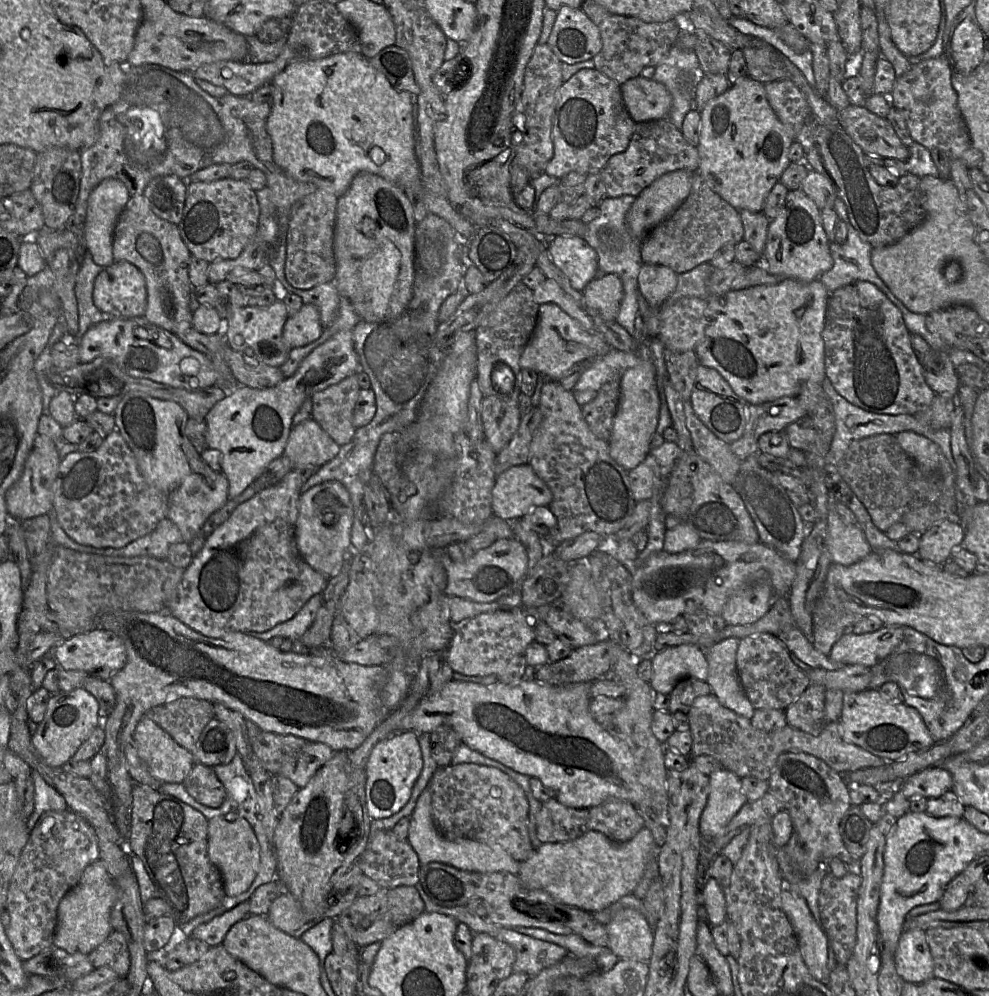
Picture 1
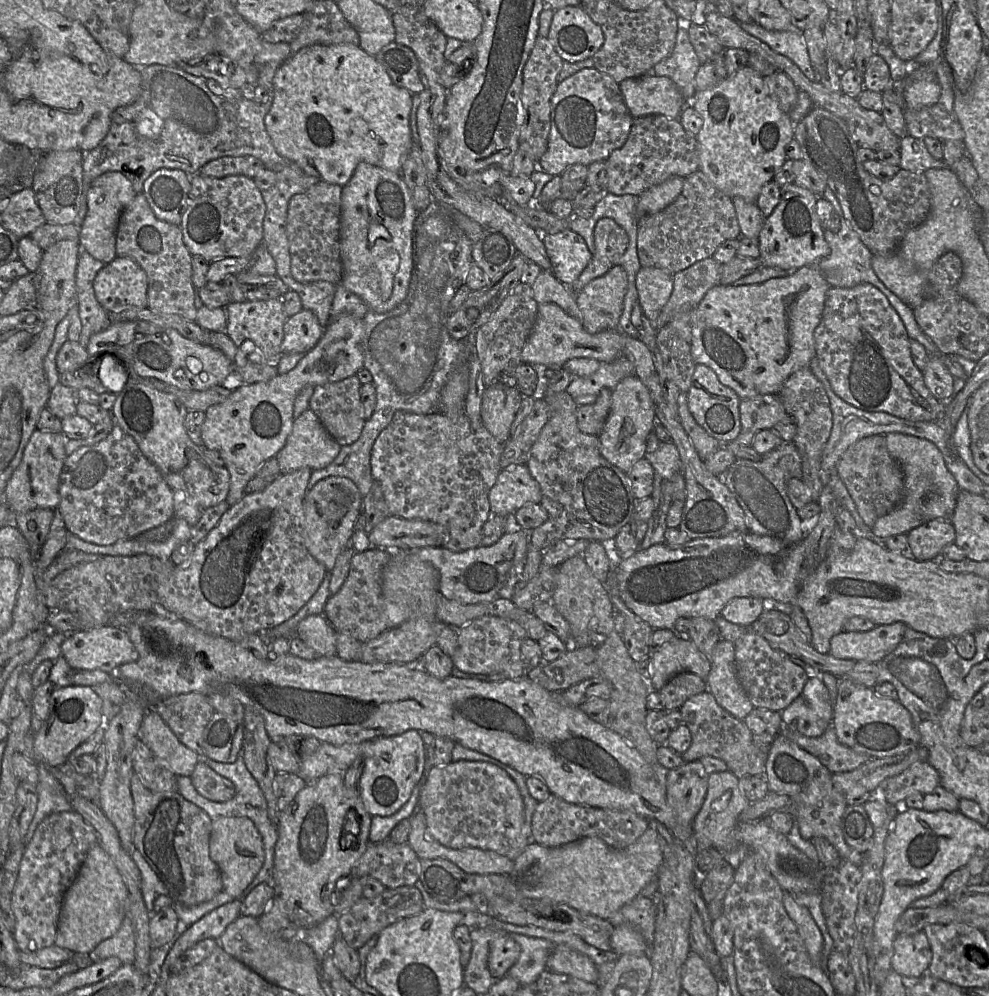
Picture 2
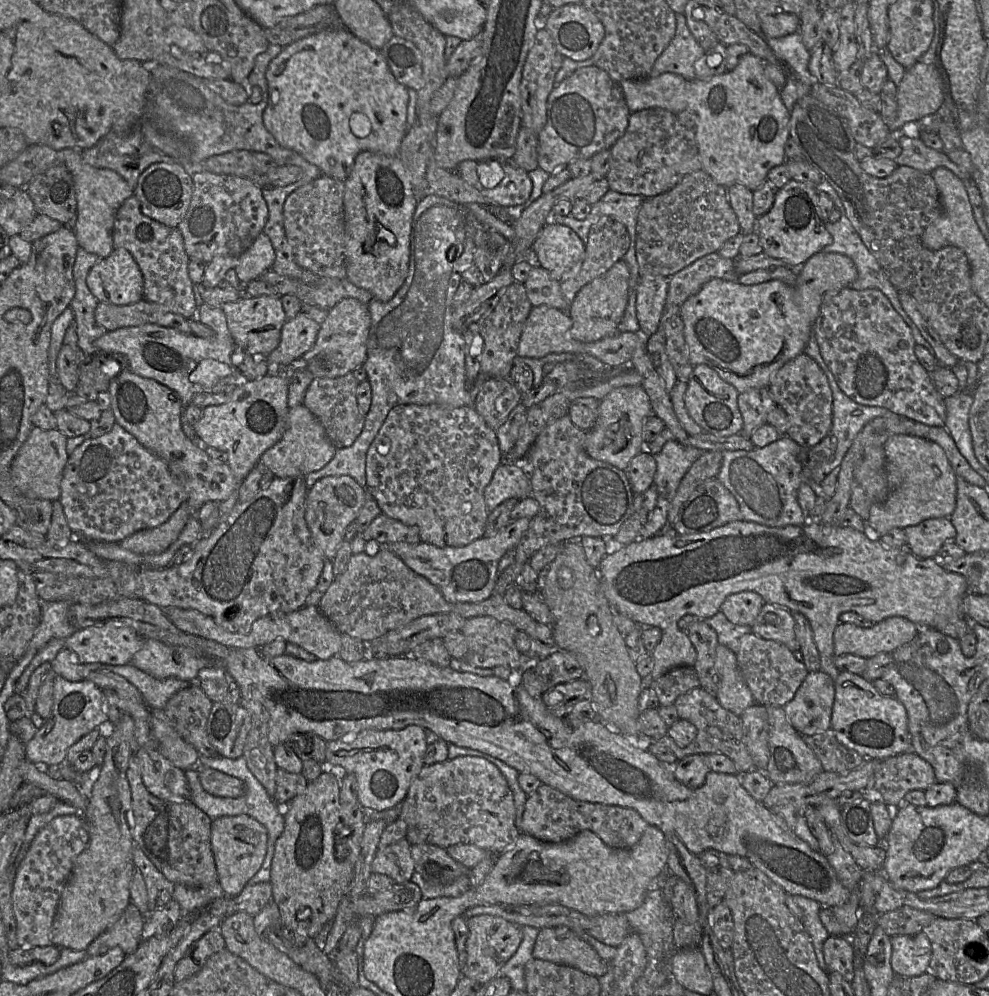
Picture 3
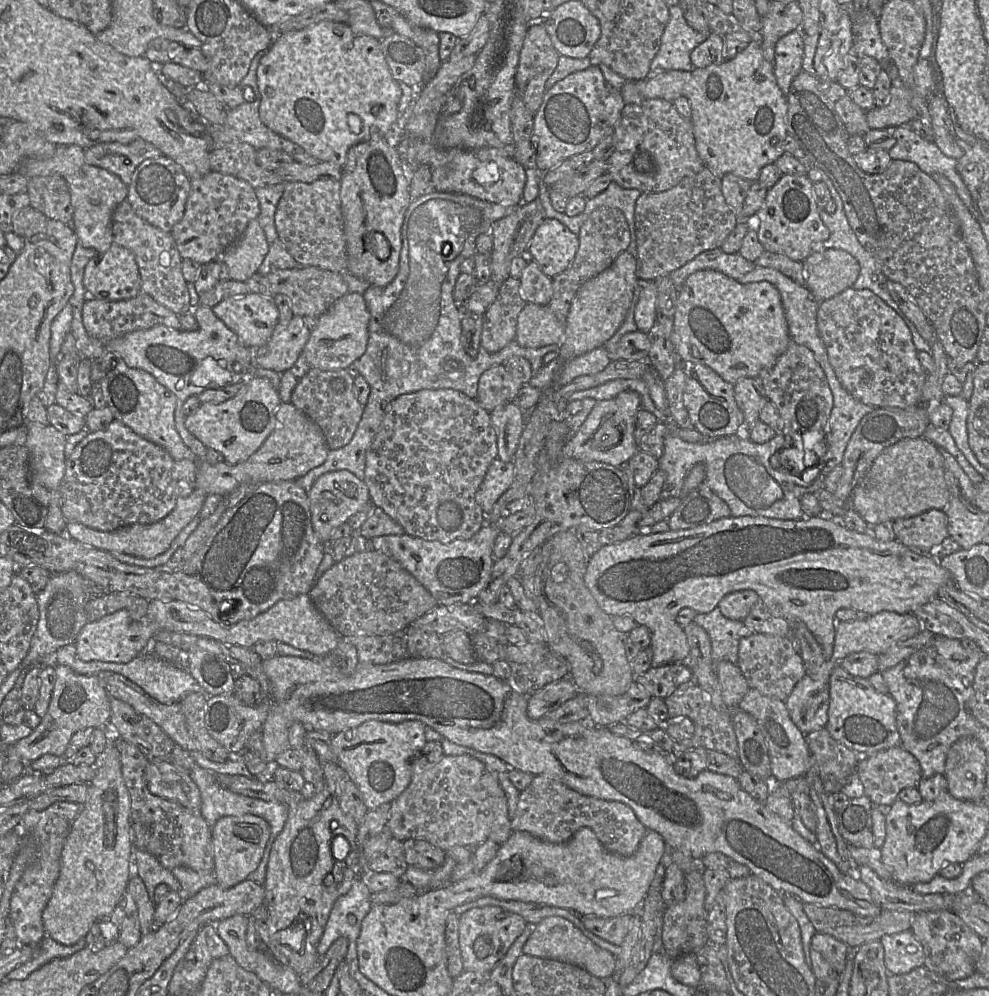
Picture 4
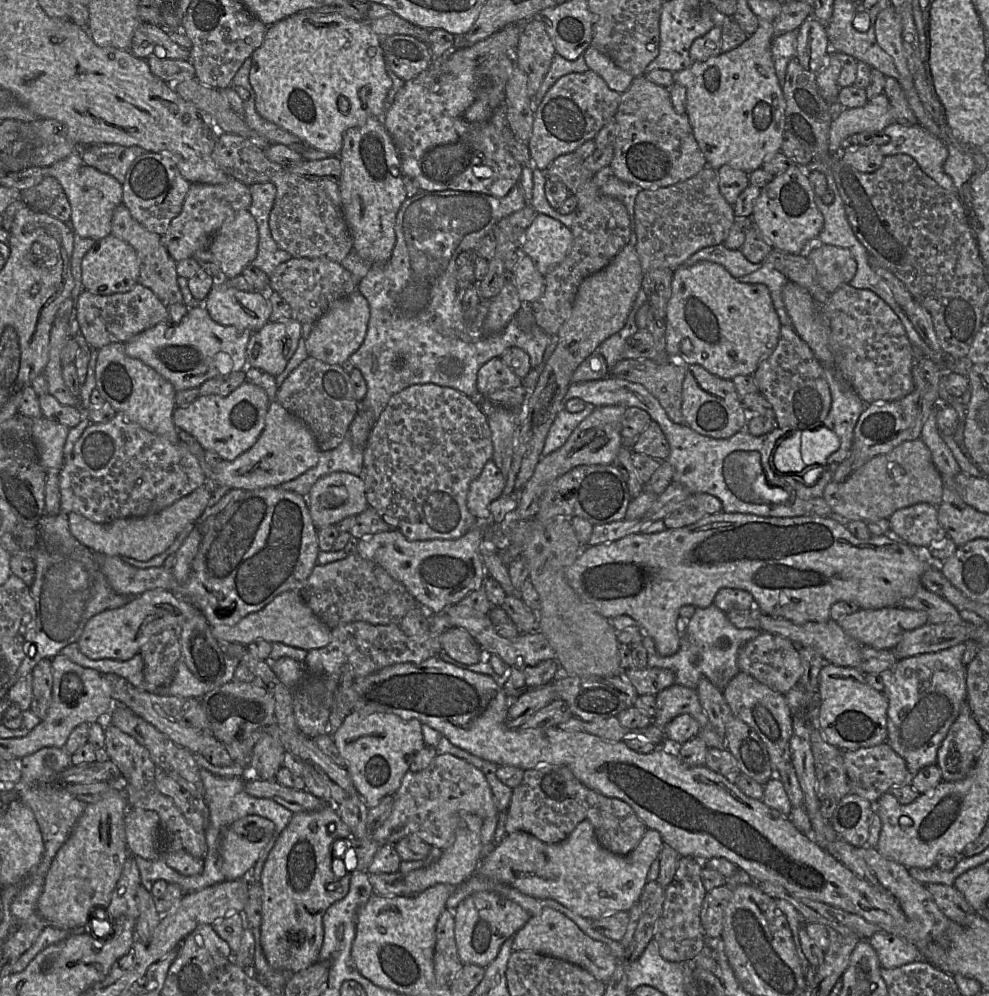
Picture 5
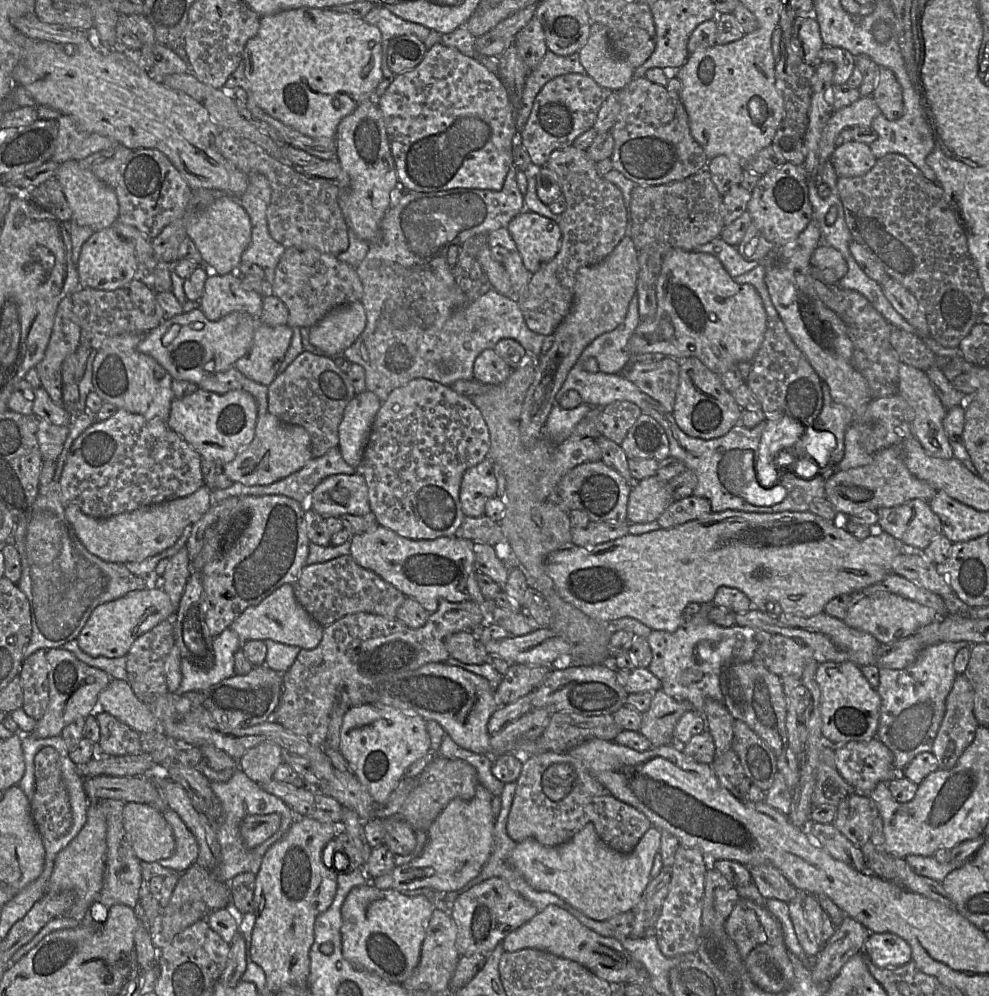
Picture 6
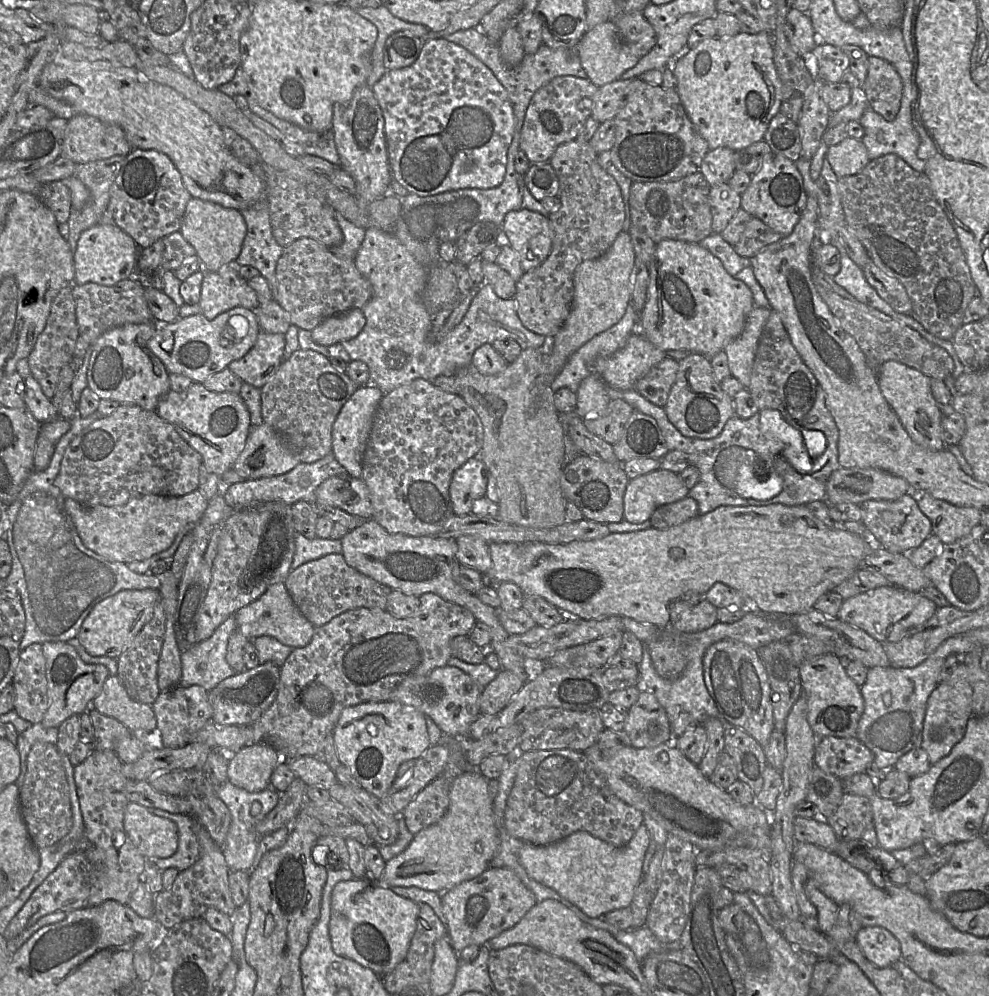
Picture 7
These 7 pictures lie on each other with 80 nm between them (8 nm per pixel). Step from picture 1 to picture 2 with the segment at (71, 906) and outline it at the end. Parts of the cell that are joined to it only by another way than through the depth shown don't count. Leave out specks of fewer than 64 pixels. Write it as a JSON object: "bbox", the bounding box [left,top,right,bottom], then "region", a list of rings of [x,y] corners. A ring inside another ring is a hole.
{"bbox":[51,843,128,954],"region":[[[96,843],[88,851],[75,880],[64,895],[51,946],[89,954],[118,931],[125,917],[127,897],[128,890],[118,869],[100,844]]]}

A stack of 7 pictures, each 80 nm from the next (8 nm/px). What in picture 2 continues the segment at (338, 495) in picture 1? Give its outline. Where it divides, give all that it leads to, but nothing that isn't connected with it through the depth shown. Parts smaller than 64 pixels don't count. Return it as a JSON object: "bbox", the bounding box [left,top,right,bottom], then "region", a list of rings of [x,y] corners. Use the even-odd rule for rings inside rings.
{"bbox":[303,476,362,573],"region":[[[338,476],[319,480],[304,497],[303,537],[305,545],[309,553],[323,564],[329,573],[341,551],[350,546],[354,523],[362,511],[362,498],[353,481]]]}

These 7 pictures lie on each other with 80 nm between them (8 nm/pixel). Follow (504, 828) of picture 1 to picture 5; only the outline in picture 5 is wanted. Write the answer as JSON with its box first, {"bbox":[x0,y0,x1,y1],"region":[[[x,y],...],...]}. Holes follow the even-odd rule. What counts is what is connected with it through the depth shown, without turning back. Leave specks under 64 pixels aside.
{"bbox":[371,754,499,850],"region":[[[451,754],[436,755],[421,771],[408,770],[393,796],[390,816],[371,834],[380,846],[396,843],[408,835],[416,835],[429,845],[444,850],[453,843],[462,815],[471,813],[485,819],[499,813],[483,772]]]}

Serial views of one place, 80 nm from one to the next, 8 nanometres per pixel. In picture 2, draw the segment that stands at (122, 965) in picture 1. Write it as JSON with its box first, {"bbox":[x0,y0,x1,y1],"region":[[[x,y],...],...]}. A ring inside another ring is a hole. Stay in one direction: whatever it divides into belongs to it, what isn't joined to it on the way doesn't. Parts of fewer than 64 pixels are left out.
{"bbox":[88,917,135,964],"region":[[[124,917],[118,931],[110,938],[102,941],[88,956],[92,963],[109,957],[117,957],[122,964],[133,964],[135,961],[135,933],[132,921]]]}

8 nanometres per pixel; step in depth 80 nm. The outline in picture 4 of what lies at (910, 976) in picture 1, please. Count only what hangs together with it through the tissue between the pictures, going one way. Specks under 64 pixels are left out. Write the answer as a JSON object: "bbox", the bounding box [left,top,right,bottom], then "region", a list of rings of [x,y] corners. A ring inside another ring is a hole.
{"bbox":[879,930,924,975],"region":[[[910,930],[884,935],[879,941],[884,948],[884,963],[890,975],[906,974],[924,966],[923,947]]]}

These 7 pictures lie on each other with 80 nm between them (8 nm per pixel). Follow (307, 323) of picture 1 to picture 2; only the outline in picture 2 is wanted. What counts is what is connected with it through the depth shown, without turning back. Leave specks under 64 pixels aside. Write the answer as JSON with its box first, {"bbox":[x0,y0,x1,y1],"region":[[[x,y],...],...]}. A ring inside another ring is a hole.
{"bbox":[281,310,323,354],"region":[[[301,310],[285,321],[281,354],[307,353],[320,340],[323,329],[313,312]]]}

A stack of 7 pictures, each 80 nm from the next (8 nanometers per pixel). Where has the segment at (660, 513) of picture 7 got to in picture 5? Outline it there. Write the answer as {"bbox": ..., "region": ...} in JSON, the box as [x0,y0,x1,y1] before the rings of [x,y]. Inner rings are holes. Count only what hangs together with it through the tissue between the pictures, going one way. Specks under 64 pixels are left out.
{"bbox":[663,493,722,529],"region":[[[695,493],[668,514],[663,522],[668,529],[677,529],[720,512],[722,512],[722,502],[717,497],[708,493]]]}

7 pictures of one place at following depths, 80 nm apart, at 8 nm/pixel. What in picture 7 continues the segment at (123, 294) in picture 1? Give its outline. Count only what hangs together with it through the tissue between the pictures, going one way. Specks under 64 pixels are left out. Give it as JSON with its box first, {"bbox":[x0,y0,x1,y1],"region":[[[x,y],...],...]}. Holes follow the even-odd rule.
{"bbox":[73,223,139,286],"region":[[[98,223],[90,227],[81,233],[73,253],[74,283],[113,286],[122,280],[139,277],[137,270],[139,250],[134,239],[115,224]]]}

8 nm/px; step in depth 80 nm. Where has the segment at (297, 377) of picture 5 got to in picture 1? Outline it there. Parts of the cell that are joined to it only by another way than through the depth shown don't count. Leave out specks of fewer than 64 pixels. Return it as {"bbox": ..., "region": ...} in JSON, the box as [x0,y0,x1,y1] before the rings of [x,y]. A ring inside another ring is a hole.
{"bbox":[312,373,360,446],"region":[[[353,373],[312,396],[312,418],[339,446],[349,443],[356,432],[352,419],[360,389]]]}

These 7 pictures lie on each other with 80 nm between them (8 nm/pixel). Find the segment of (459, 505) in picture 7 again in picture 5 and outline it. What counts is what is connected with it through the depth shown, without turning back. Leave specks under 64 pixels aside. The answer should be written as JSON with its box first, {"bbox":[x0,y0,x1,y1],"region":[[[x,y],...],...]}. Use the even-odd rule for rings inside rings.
{"bbox":[467,459,507,522],"region":[[[491,459],[485,464],[481,474],[470,484],[467,507],[480,522],[490,521],[490,504],[502,496],[506,483],[507,477]]]}

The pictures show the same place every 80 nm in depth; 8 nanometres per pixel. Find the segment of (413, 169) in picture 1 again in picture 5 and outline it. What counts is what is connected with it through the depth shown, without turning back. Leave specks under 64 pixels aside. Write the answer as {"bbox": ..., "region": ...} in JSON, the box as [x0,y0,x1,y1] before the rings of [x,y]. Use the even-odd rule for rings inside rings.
{"bbox":[249,11,392,156],"region":[[[301,11],[286,17],[275,24],[267,26],[262,45],[253,52],[250,58],[251,68],[249,81],[255,92],[257,112],[267,121],[272,122],[296,135],[318,150],[324,151],[331,156],[339,156],[343,145],[343,135],[348,129],[362,126],[371,117],[382,119],[382,122],[384,123],[384,115],[386,112],[385,100],[387,93],[392,86],[392,80],[385,69],[384,52],[380,44],[380,35],[377,35],[373,31],[368,22],[356,21],[343,17],[340,14],[323,14]]]}

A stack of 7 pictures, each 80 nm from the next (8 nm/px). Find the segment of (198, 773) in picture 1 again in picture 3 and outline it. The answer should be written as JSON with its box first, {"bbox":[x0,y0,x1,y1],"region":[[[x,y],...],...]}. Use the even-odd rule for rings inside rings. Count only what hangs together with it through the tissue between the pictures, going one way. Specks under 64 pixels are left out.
{"bbox":[198,767,246,798],"region":[[[198,767],[202,788],[210,795],[224,798],[238,798],[246,793],[246,785],[240,779],[220,771]]]}

